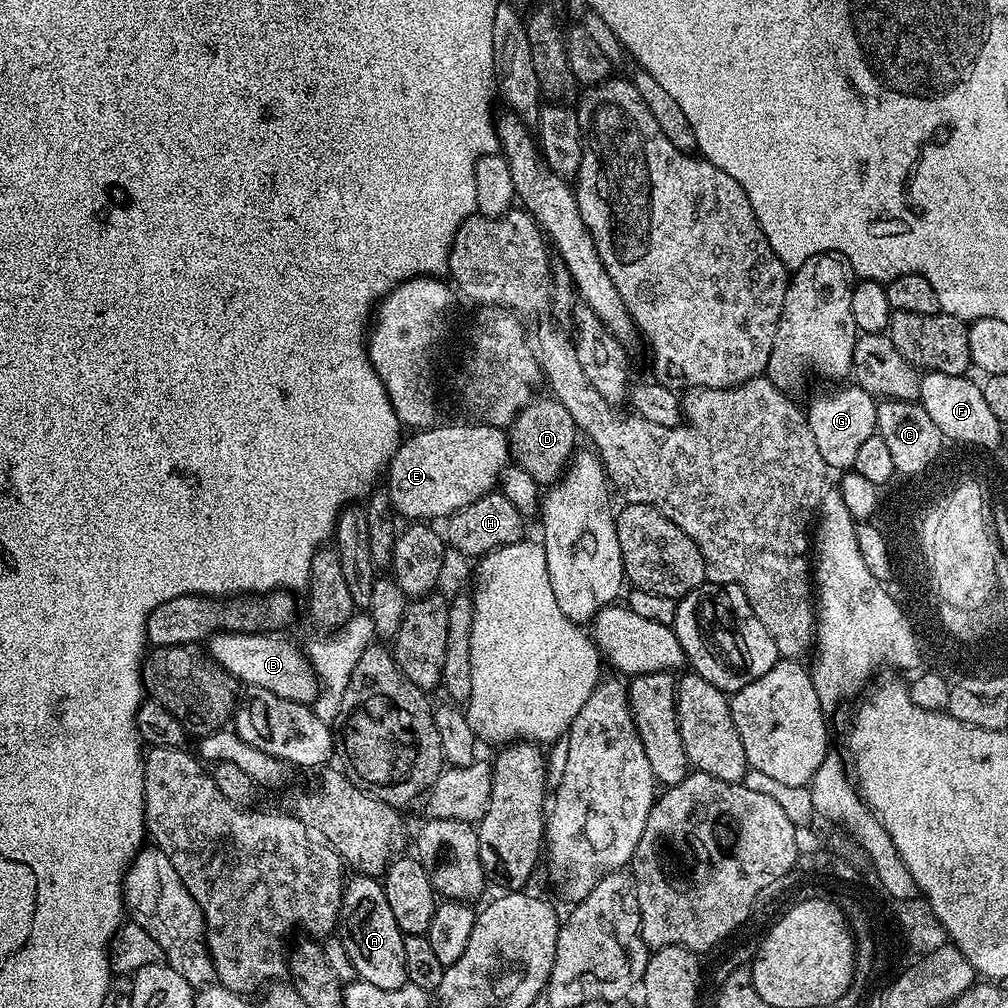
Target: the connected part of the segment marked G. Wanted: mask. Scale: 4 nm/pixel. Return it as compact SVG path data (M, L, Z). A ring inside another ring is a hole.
M849 383L849 388L840 388L829 396L820 396L806 408L810 431L814 434L815 445L822 454L829 469L852 470L858 450L866 443L866 438L877 435L876 405L877 397L862 390L859 384Z

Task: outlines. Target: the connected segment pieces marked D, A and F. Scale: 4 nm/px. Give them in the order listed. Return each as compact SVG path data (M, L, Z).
M533 398L516 415L510 425L510 452L515 463L526 470L541 486L555 485L564 474L574 453L577 451L578 431L570 410L562 406L555 398L539 400Z
M353 875L344 890L343 919L348 919L348 929L342 932L346 954L354 962L359 979L378 986L381 990L398 990L408 983L404 931L394 922L394 913L386 902L383 883L374 876Z
M924 372L920 378L920 399L918 403L924 407L926 414L938 426L945 441L952 440L957 446L972 443L981 450L996 450L1003 438L1005 429L1000 419L990 410L984 397L983 387L979 383L968 380L967 375L938 374L937 372Z

